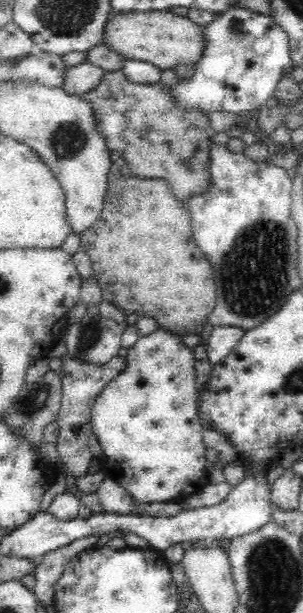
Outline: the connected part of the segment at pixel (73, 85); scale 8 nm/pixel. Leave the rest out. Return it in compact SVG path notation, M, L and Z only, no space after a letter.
M82 62L75 66L69 66L64 75L62 89L73 96L81 96L92 91L100 85L106 71L88 62Z

